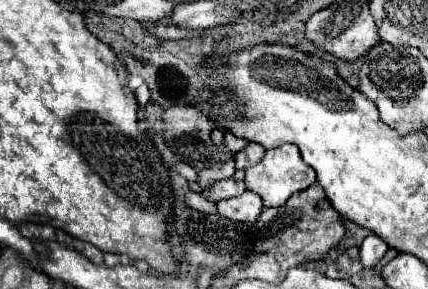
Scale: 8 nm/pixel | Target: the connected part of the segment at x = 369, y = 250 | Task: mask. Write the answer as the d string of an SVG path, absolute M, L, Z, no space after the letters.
M369 235L365 237L365 241L359 247L359 257L361 257L361 265L363 267L375 267L379 263L379 259L387 253L387 243L377 237L377 235Z

